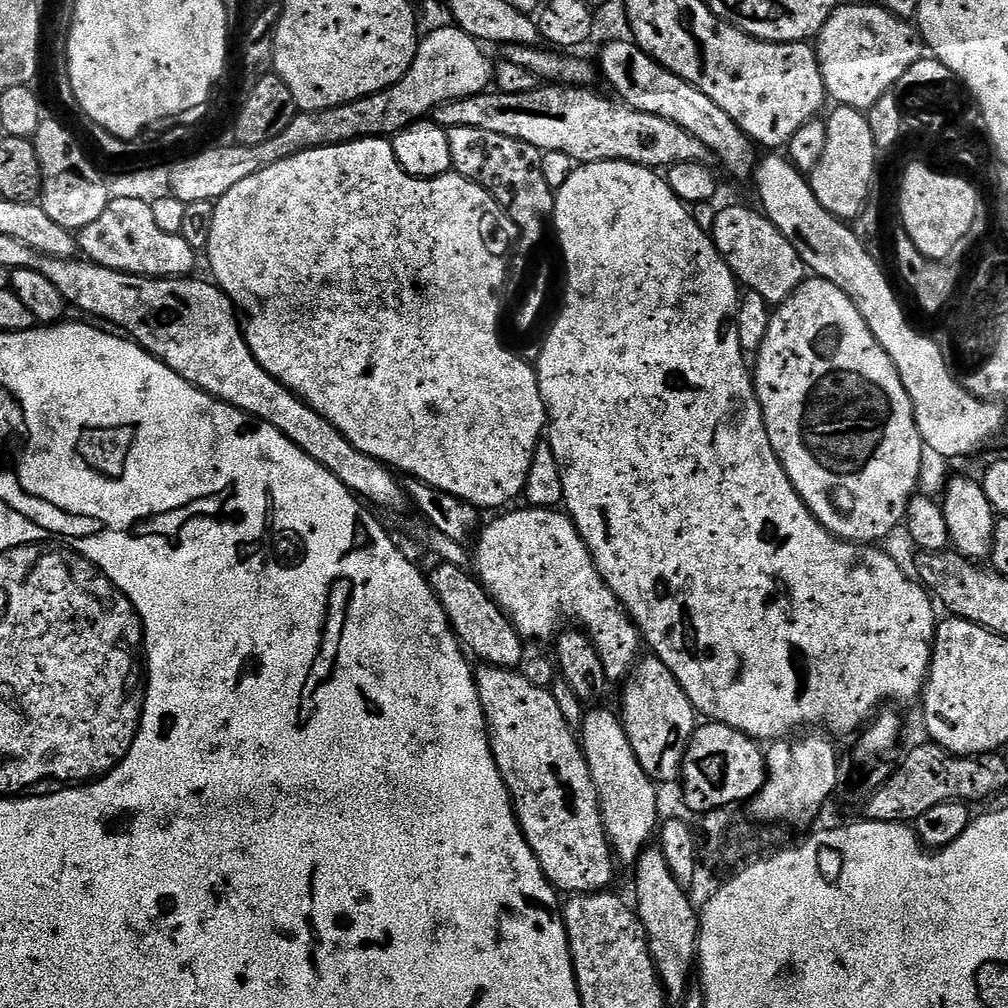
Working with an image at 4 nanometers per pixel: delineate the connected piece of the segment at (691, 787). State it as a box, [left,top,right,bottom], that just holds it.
[679,722,768,814]

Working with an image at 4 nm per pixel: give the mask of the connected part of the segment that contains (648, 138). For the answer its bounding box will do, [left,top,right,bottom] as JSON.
[430,86,713,170]

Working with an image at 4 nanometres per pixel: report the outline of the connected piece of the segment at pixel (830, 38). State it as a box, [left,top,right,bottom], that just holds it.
[814,3,922,110]

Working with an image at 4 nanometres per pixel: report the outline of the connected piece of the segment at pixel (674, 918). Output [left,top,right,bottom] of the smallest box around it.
[634,846,700,1002]

